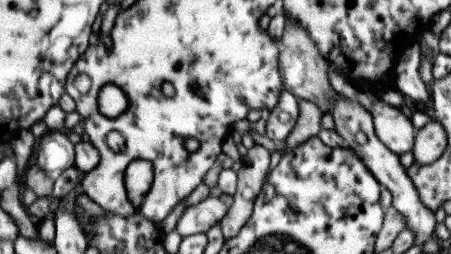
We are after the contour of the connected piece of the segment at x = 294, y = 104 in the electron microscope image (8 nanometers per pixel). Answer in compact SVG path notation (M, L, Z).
M283 89L277 106L269 111L266 120L266 135L275 142L285 142L299 118L298 99L287 89Z

